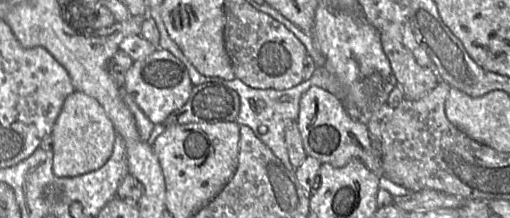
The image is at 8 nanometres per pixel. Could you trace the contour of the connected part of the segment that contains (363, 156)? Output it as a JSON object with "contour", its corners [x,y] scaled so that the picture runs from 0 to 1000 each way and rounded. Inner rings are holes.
{"contour":[[[624,394],[606,404],[590,445],[582,560],[602,716],[657,771],[702,729],[725,784],[741,807],[751,803],[745,716],[729,670],[718,564],[714,550],[690,546],[671,463],[653,427]]]}

